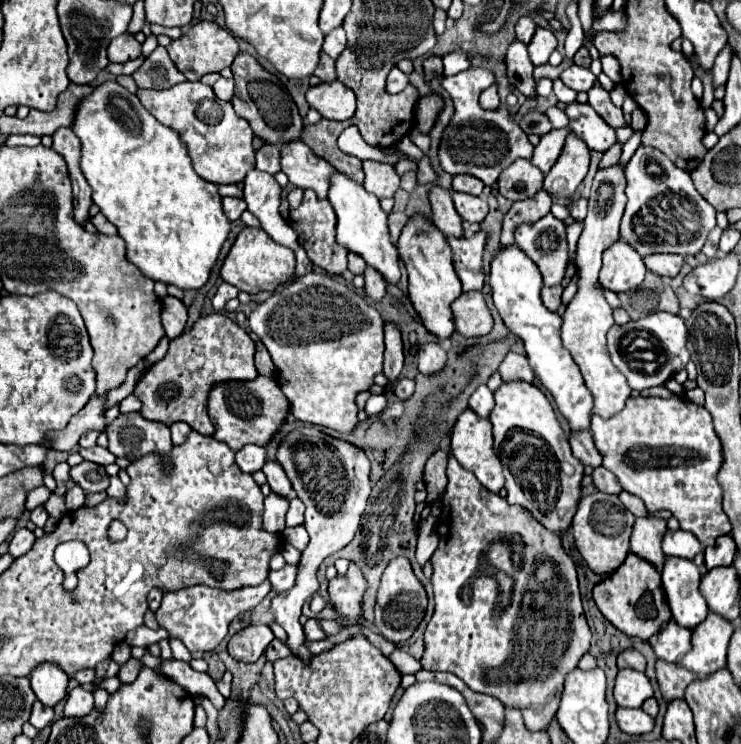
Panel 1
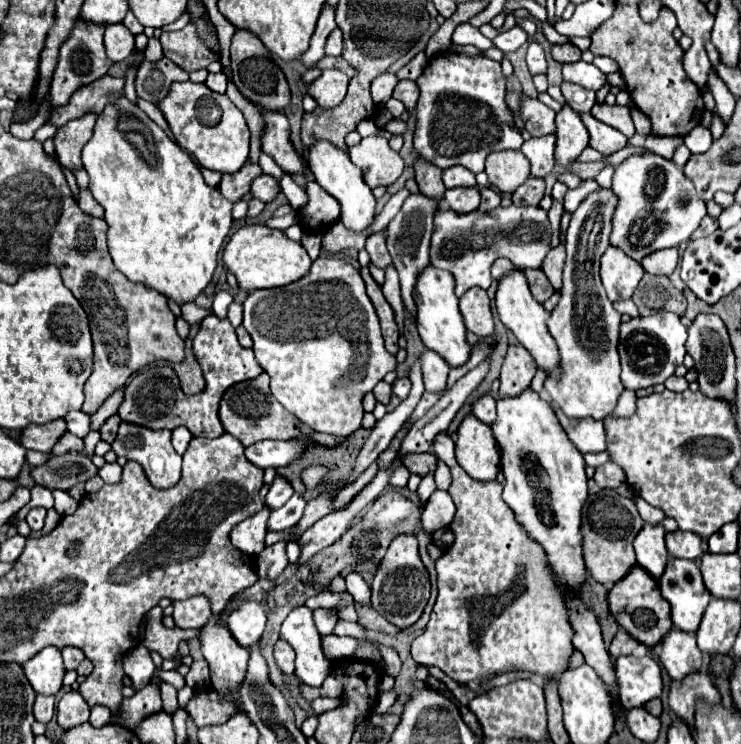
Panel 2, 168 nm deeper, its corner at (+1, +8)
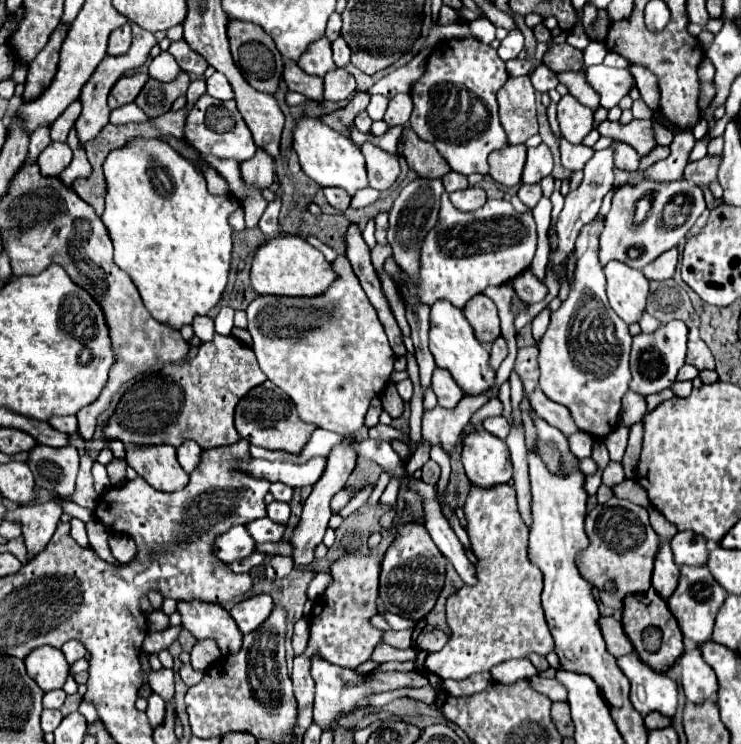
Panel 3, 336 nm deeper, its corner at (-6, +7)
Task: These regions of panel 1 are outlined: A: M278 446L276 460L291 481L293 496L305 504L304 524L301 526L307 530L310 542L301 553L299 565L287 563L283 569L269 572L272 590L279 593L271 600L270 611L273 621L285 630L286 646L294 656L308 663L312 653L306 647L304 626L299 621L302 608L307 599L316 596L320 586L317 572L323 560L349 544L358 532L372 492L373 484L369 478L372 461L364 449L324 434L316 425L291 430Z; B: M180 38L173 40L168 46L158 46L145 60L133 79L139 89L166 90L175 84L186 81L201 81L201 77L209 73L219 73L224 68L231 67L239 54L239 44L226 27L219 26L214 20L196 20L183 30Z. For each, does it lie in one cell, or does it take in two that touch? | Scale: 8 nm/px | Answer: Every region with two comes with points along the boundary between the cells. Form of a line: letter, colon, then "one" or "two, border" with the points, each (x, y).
A: two, border (299, 565), (295, 575), (295, 582), (291, 587), (279, 593)
B: two, border (166, 46), (168, 56), (186, 80)

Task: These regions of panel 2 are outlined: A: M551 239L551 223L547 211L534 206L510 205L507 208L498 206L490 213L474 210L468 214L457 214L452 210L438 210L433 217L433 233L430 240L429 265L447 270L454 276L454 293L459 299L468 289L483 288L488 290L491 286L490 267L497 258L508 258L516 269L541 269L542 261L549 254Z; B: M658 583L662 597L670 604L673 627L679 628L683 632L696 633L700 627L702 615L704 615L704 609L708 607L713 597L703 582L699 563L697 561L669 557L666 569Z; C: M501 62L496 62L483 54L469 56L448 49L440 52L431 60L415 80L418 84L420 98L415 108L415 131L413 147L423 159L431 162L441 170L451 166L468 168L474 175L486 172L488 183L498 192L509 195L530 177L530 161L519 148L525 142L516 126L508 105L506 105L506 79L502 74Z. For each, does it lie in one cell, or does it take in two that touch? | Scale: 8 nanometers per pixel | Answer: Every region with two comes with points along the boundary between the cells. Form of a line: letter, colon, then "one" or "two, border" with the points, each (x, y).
A: one
B: one
C: two, border (518, 149), (508, 148), (492, 151), (484, 160), (484, 170)

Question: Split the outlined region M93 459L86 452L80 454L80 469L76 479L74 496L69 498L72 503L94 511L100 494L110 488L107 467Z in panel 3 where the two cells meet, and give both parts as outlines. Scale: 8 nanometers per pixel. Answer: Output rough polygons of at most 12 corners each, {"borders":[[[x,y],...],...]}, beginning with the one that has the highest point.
{"borders":[[[80,454],[72,503],[94,511],[100,494],[92,475],[93,459]],[[93,462],[92,475],[96,493],[110,488],[107,467]]]}

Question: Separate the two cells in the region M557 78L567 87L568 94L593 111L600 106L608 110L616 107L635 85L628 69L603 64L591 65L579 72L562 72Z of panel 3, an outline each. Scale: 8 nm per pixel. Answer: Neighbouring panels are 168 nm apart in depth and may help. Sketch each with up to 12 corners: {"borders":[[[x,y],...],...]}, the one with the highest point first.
{"borders":[[[584,68],[600,106],[616,107],[635,85],[628,69]],[[584,70],[557,74],[559,83],[585,107],[595,111],[600,96]]]}

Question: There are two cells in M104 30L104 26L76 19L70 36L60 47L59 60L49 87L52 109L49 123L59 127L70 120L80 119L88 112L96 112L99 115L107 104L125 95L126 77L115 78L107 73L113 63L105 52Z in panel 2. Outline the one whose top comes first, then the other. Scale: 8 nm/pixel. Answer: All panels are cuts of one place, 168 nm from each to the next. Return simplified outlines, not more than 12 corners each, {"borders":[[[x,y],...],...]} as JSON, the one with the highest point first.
{"borders":[[[76,19],[60,47],[51,109],[112,66],[104,26]],[[107,73],[72,93],[68,105],[53,109],[59,127],[88,112],[101,114],[125,95],[126,77]]]}

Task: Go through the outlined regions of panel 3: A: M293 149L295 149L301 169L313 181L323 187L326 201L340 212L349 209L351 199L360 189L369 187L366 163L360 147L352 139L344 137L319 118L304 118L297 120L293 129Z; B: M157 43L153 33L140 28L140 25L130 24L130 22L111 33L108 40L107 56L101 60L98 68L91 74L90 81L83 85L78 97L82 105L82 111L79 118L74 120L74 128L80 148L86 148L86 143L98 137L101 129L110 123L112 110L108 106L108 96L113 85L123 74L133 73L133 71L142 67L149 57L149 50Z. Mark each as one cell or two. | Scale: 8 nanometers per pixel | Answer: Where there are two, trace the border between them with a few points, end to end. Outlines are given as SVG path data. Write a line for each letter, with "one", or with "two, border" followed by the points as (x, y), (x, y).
A: two, border (323, 187), (340, 187), (352, 197)
B: two, border (131, 24), (131, 43), (128, 51), (121, 55), (107, 55)

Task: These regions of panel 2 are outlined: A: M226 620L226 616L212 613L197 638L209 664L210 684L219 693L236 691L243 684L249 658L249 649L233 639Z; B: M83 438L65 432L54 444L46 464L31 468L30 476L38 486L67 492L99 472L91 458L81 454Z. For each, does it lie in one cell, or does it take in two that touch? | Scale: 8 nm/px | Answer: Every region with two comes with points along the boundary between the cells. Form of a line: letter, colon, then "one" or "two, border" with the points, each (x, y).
A: one
B: two, border (51, 451), (56, 454), (68, 451), (78, 451), (80, 453)

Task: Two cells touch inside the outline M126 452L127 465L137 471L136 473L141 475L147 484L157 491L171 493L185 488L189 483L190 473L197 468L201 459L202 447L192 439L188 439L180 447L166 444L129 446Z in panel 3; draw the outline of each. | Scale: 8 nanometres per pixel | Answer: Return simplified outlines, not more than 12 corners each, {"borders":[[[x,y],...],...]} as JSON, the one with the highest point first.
{"borders":[[[188,439],[176,448],[181,468],[192,473],[202,447]],[[173,445],[129,446],[127,465],[157,491],[190,481]]]}

